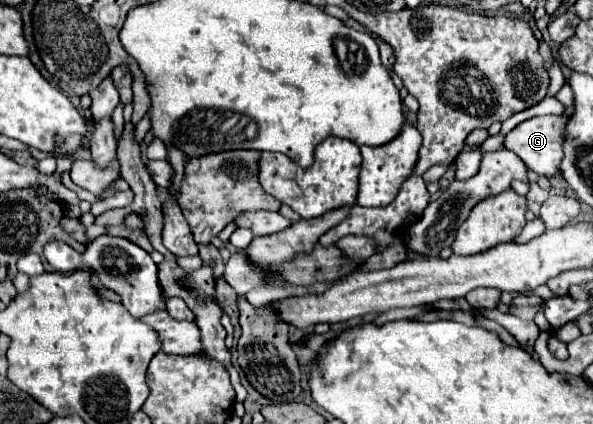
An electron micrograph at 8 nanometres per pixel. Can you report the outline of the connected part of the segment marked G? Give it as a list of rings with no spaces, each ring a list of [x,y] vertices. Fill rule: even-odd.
[[[536,116],[524,120],[506,134],[504,144],[518,154],[530,170],[540,176],[552,176],[560,170],[566,122],[566,116]]]

